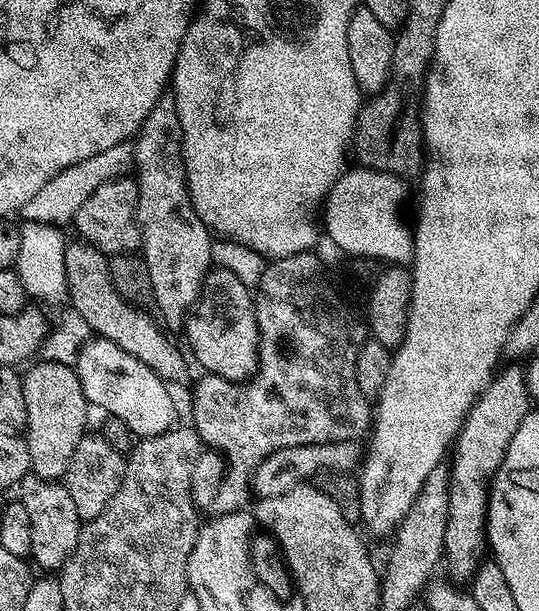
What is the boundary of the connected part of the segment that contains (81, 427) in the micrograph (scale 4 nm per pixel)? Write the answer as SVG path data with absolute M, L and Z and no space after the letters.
M43 360L32 365L22 374L26 400L26 424L22 433L30 448L31 473L55 482L63 479L70 468L74 448L86 436L90 403L72 366Z

